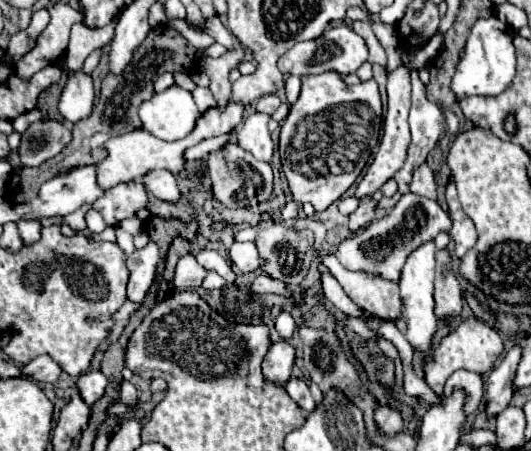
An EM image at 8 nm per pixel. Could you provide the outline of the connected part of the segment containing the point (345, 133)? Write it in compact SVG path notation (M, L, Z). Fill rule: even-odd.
M339 74L305 76L299 100L281 126L281 164L295 202L311 202L317 212L331 206L365 168L381 130L381 98L375 80L345 86Z

